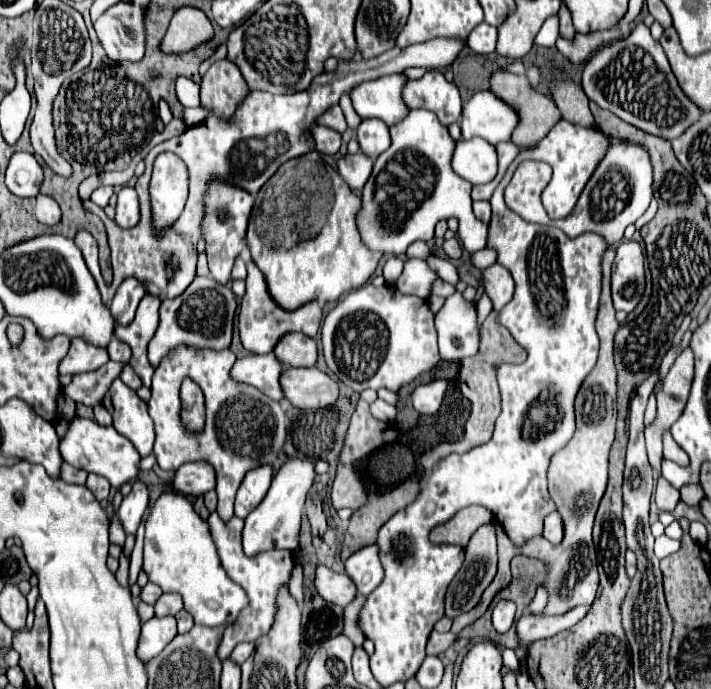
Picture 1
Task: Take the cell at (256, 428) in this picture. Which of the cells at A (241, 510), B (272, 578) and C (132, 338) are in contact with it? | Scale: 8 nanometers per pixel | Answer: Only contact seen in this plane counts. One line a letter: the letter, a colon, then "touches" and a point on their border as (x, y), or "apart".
A: touches (242, 482)
B: touches (222, 518)
C: touches (152, 378)

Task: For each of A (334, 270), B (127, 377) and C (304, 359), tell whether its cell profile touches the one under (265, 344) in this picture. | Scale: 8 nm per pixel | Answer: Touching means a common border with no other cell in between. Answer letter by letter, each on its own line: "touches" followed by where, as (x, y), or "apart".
A: touches (269, 293)
B: apart
C: touches (290, 332)

